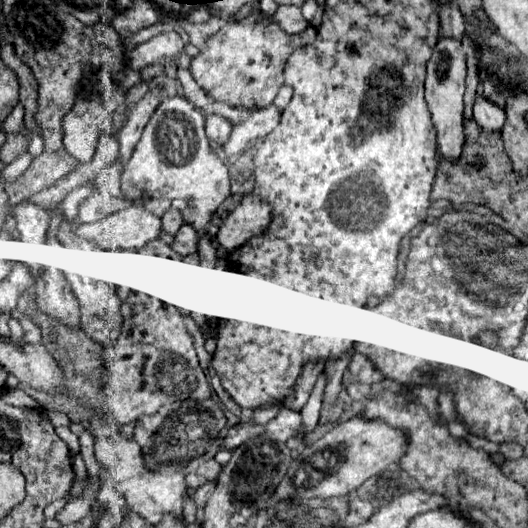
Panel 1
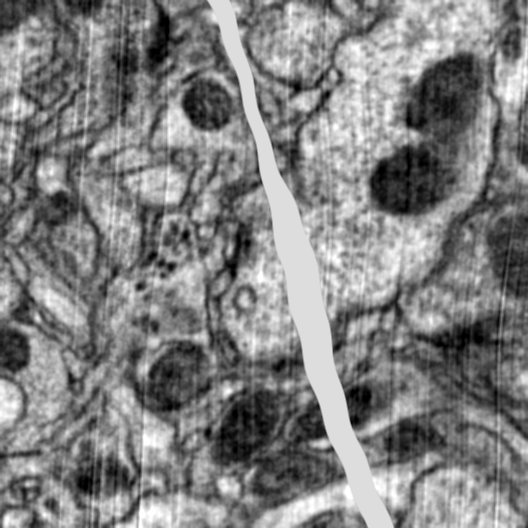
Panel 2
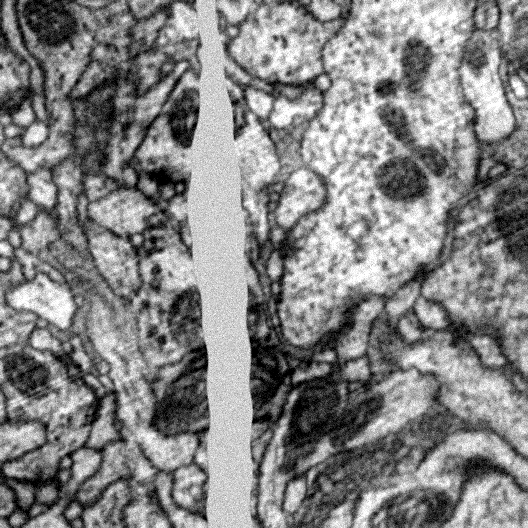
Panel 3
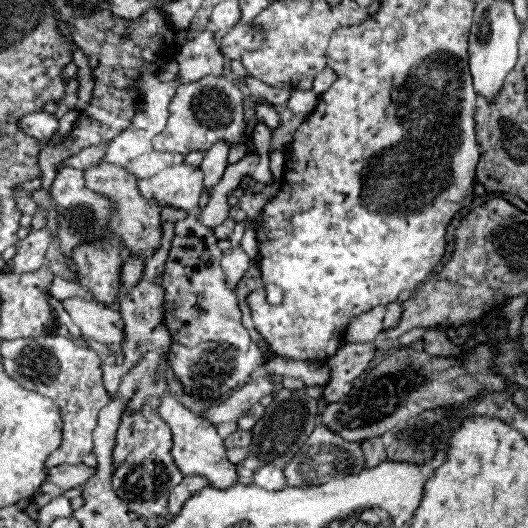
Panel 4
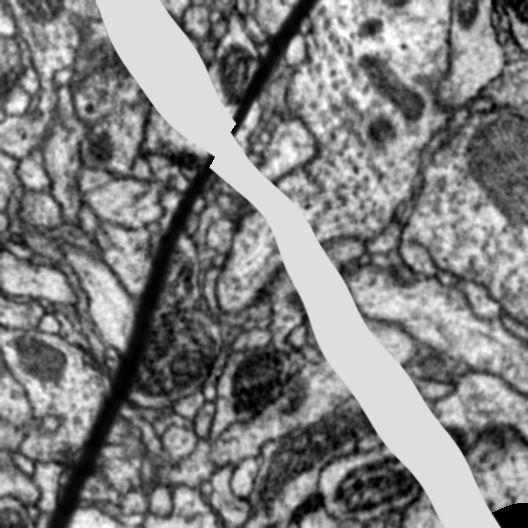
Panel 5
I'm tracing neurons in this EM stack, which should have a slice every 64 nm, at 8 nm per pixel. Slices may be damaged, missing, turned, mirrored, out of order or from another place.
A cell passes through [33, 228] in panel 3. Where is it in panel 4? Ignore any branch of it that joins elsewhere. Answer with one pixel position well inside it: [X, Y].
[31, 254]

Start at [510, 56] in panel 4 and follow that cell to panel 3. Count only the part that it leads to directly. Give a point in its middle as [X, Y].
[480, 74]

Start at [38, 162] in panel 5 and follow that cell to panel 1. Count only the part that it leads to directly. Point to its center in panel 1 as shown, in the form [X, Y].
[33, 222]

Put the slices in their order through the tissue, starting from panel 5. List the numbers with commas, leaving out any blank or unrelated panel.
5, 3, 1, 2, 4

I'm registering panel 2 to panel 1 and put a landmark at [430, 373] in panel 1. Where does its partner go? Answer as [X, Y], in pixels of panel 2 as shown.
[459, 337]

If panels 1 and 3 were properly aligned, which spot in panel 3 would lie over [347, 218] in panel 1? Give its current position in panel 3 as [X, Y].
[395, 191]

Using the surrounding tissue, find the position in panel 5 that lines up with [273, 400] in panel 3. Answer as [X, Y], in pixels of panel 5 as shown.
[208, 374]

